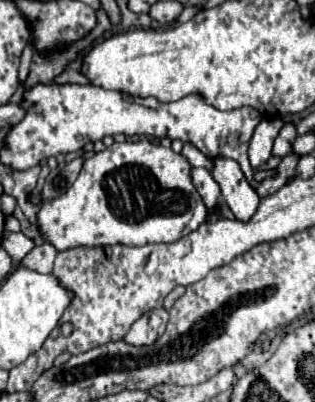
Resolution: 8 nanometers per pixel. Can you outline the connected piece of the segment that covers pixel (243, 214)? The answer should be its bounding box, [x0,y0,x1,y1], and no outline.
[211,157,259,221]

